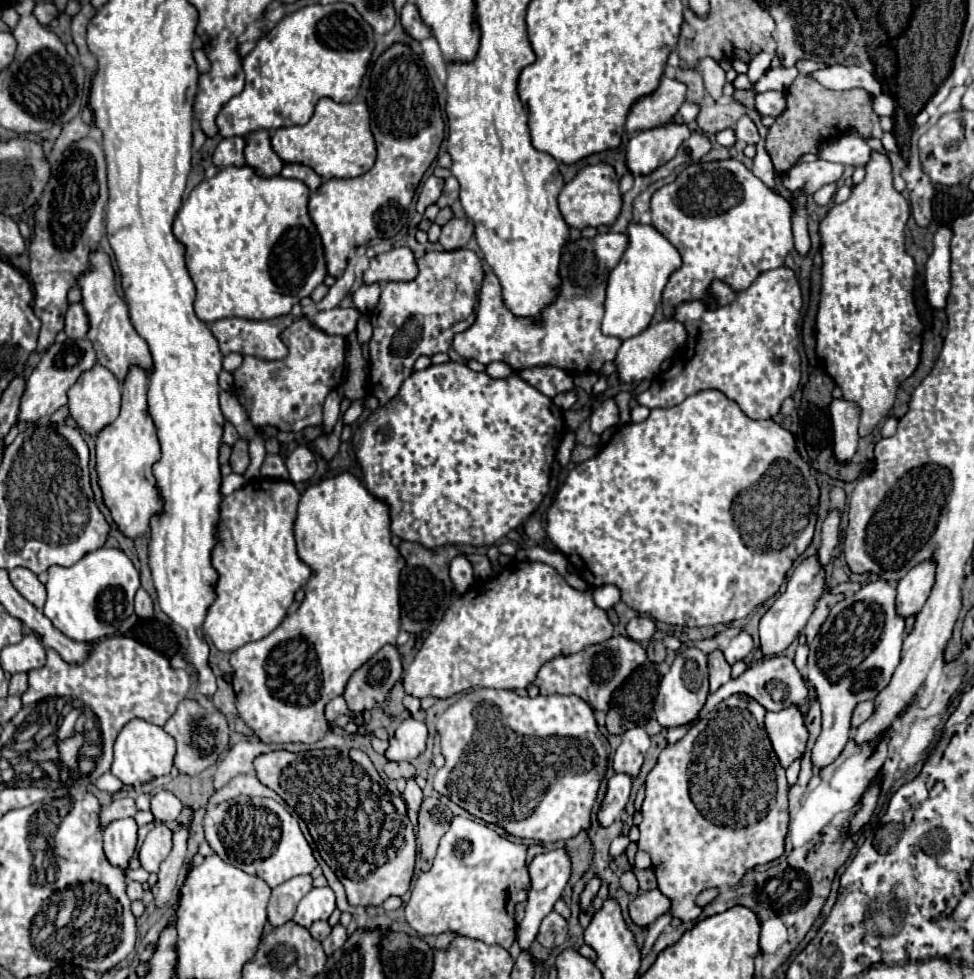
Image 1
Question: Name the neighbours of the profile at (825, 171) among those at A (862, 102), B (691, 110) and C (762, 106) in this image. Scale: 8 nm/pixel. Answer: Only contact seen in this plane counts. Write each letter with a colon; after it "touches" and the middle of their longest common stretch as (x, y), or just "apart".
A: touches (787, 171)
B: apart
C: apart

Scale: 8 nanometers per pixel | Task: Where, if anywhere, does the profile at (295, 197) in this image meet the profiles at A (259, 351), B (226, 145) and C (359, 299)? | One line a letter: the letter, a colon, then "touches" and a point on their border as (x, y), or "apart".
A: touches (249, 319)
B: touches (233, 165)
C: apart

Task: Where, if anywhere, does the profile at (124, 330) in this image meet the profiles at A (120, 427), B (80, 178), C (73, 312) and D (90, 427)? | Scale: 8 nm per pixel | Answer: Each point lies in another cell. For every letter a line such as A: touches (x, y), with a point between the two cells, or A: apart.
A: touches (128, 371)
B: touches (89, 266)
C: touches (87, 317)
D: touches (109, 371)

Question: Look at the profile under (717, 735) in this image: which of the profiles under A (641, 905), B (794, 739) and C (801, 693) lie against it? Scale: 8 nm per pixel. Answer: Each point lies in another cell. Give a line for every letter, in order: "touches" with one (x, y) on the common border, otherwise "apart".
A: touches (665, 897)
B: touches (771, 742)
C: touches (731, 696)

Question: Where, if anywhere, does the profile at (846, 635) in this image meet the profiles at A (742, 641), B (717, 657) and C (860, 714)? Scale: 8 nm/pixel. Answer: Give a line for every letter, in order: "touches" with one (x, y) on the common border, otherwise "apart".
A: apart
B: apart
C: touches (854, 709)

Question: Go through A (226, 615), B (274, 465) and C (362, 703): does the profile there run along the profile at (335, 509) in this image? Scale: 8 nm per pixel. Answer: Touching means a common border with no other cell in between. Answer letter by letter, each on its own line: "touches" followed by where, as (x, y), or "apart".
A: touches (296, 545)
B: apart
C: touches (364, 663)

